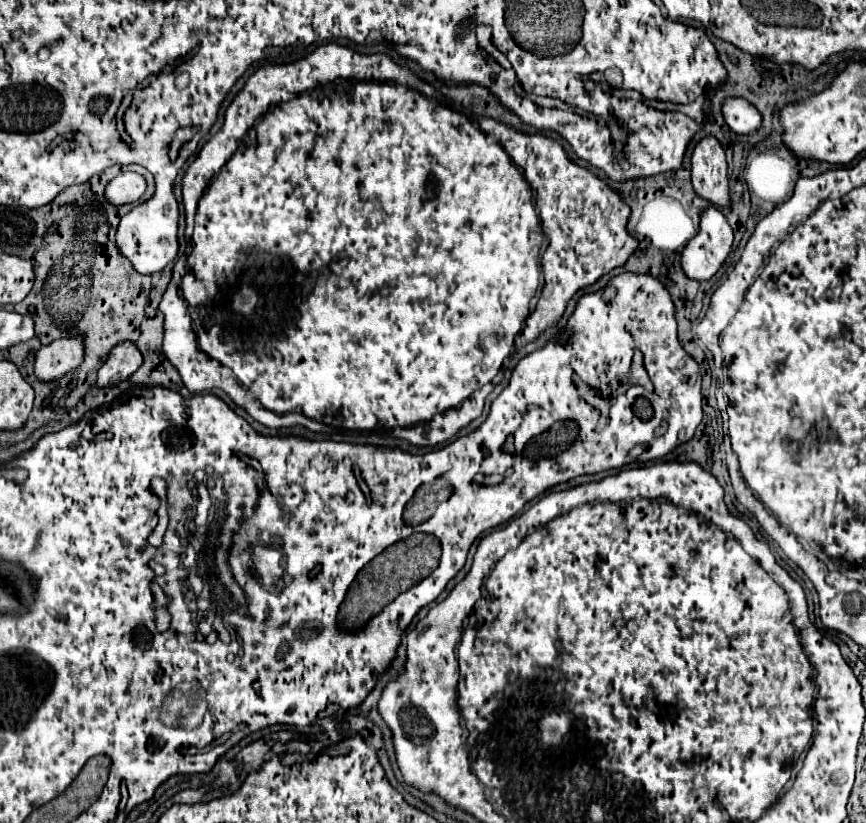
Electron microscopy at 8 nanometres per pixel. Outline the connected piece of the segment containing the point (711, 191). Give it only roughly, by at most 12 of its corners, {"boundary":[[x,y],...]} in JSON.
{"boundary":[[718,139],[692,153],[698,197],[730,209],[726,153]]}

